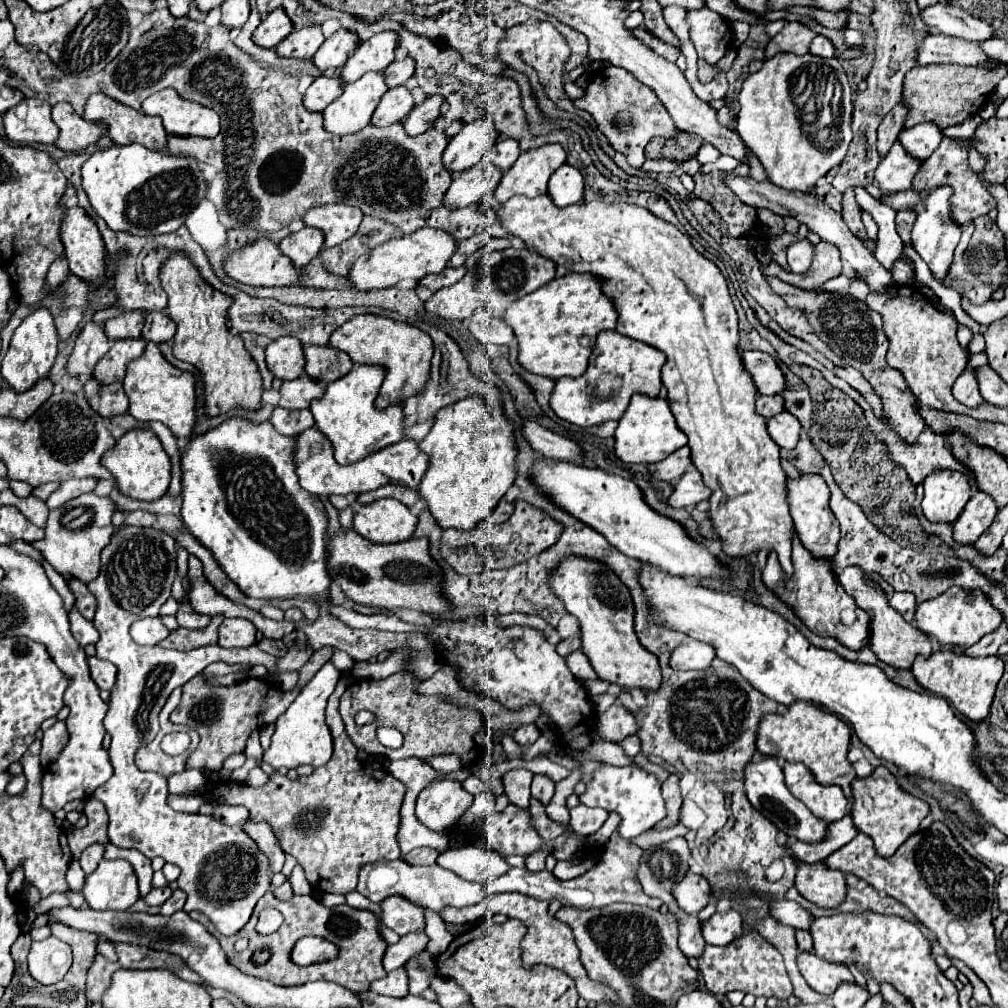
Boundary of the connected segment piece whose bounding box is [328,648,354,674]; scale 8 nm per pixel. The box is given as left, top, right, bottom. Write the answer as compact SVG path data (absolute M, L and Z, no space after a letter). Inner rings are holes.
M332 648L332 656L330 656L330 660L328 662L332 662L332 664L336 664L338 666L338 670L340 672L350 672L350 668L352 668L352 658L346 654L346 652L340 652L340 650L336 650L336 648Z

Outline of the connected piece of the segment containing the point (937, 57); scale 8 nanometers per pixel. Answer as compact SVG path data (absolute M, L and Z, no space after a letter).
M944 34L926 36L916 62L922 66L926 64L964 64L964 66L992 68L988 54L978 44L950 38Z

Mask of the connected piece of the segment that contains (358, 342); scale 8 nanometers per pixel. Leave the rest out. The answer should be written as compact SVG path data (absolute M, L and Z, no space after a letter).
M356 316L332 334L330 346L346 352L356 364L376 364L386 370L386 378L376 398L378 410L398 404L396 400L405 401L408 396L420 394L430 378L430 360L434 356L430 336L404 322L382 316Z

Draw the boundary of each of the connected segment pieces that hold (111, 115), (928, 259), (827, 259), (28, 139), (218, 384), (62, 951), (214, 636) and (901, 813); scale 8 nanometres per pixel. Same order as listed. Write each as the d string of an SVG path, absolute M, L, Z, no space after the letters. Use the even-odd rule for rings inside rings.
M92 94L86 102L86 112L84 112L86 120L92 122L104 122L106 124L106 136L118 144L118 146L126 146L126 144L142 144L150 150L164 150L166 148L166 130L160 122L158 116L146 116L134 108L128 108L124 104L118 104L116 100L108 98L106 94Z
M940 186L936 188L934 192L926 192L926 194L918 194L918 192L912 192L912 190L906 190L906 192L898 192L898 194L892 194L888 196L884 202L894 208L894 196L896 196L896 210L906 210L906 208L914 208L918 212L918 218L914 222L914 228L912 228L912 246L914 250L920 254L920 258L928 264L932 276L944 284L948 272L950 272L950 266L952 266L952 258L954 258L954 248L960 240L960 234L962 234L962 228L956 226L950 218L950 186Z
M818 242L814 246L814 258L812 258L812 266L808 272L804 274L794 274L794 272L784 272L780 270L774 261L764 268L766 276L776 276L782 282L788 282L792 286L798 286L802 290L816 290L818 286L822 286L826 280L838 276L842 272L842 264L840 264L840 254L836 246L830 246L828 242Z
M26 98L12 110L4 112L4 132L16 144L52 144L58 138L58 128L50 118L52 106L38 98Z
M172 254L160 270L160 280L162 280L164 292L168 294L166 314L178 324L178 330L174 336L174 346L172 346L174 356L182 362L196 366L196 370L200 372L200 380L202 380L202 388L204 388L206 416L220 416L234 408L258 410L262 406L262 378L258 374L258 368L256 368L252 356L244 350L240 336L230 334L230 330L226 326L226 308L230 308L230 304L232 304L230 296L206 286L206 282L202 282L198 270L192 266L192 262L188 260L186 254Z
M56 936L32 942L32 950L28 954L28 970L36 982L46 986L60 982L66 976L70 964L72 950Z
M214 616L212 624L204 630L186 630L180 628L176 632L170 632L166 640L162 640L158 646L162 648L174 648L174 650L194 650L200 646L210 646L218 642L218 626L222 624L222 616Z
M876 768L868 778L854 780L852 784L852 820L854 826L872 838L874 848L880 856L892 856L910 834L918 832L920 822L928 816L928 804L902 792L896 778L886 768Z

